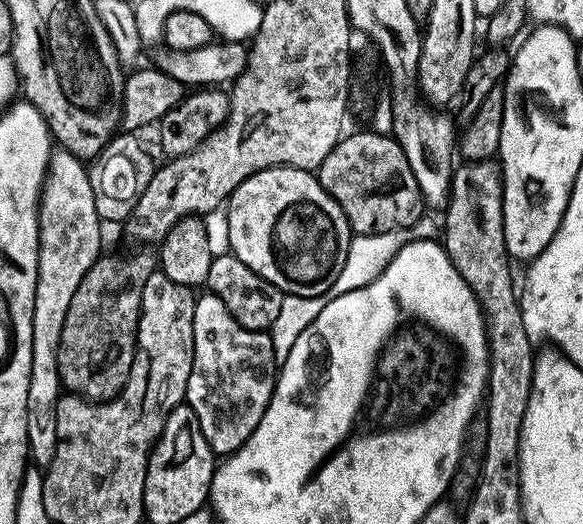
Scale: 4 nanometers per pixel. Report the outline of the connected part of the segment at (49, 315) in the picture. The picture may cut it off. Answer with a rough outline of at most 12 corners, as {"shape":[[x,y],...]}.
{"shape":[[51,154],[37,204],[26,449],[56,451],[56,357],[100,258],[90,172]]}

